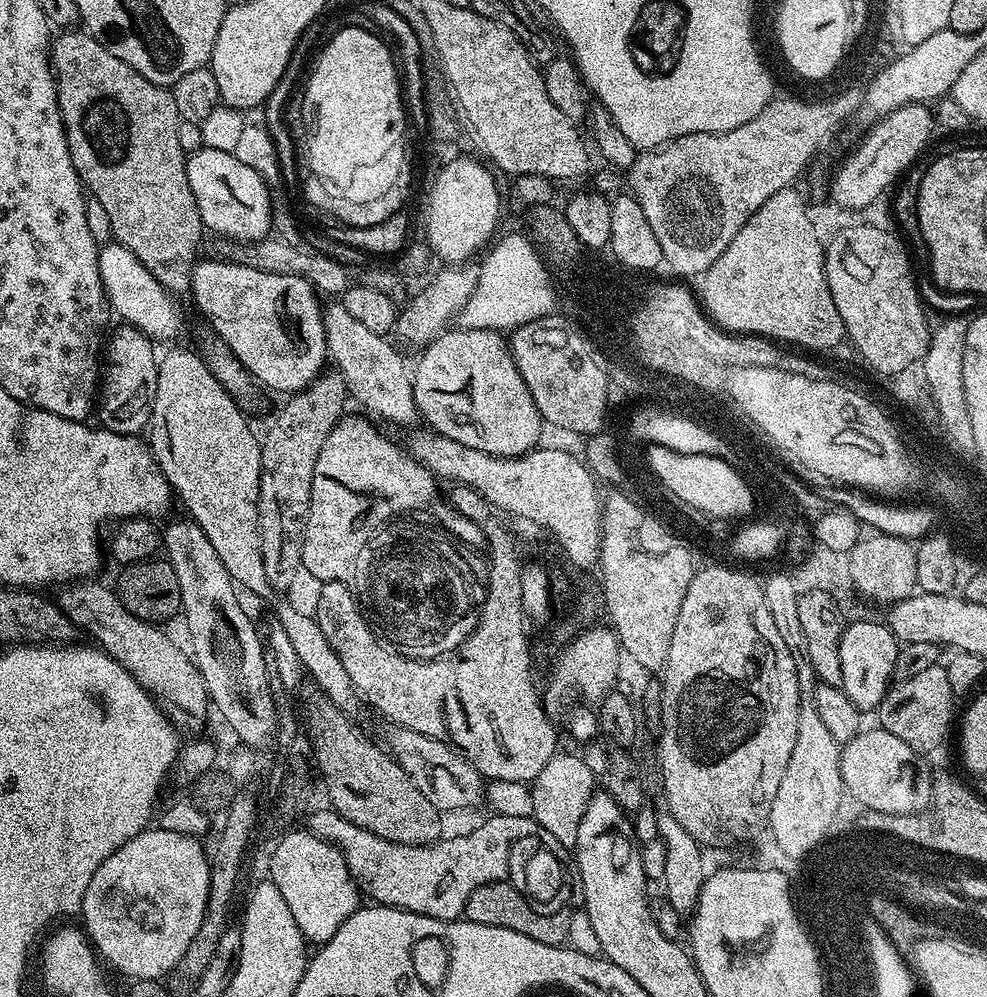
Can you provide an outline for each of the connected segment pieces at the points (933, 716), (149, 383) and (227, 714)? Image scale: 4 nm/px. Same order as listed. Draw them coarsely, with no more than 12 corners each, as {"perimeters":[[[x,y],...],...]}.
{"perimeters":[[[937,663],[893,683],[878,724],[932,754],[948,736],[954,697]],[[121,323],[106,342],[96,414],[137,435],[151,416],[158,358]],[[196,524],[162,548],[229,733],[268,744],[265,641]]]}

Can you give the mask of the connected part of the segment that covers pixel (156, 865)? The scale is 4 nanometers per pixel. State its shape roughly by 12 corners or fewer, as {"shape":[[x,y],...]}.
{"shape":[[149,826],[80,912],[105,965],[160,980],[208,905],[210,856]]}

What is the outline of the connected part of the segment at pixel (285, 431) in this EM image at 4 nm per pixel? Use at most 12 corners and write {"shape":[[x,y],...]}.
{"shape":[[325,370],[263,434],[258,524],[266,582],[301,575],[314,462],[345,415]]}

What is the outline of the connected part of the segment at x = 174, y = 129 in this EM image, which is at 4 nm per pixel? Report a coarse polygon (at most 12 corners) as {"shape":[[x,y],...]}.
{"shape":[[87,31],[50,44],[115,243],[191,293],[202,225],[174,94]]}

